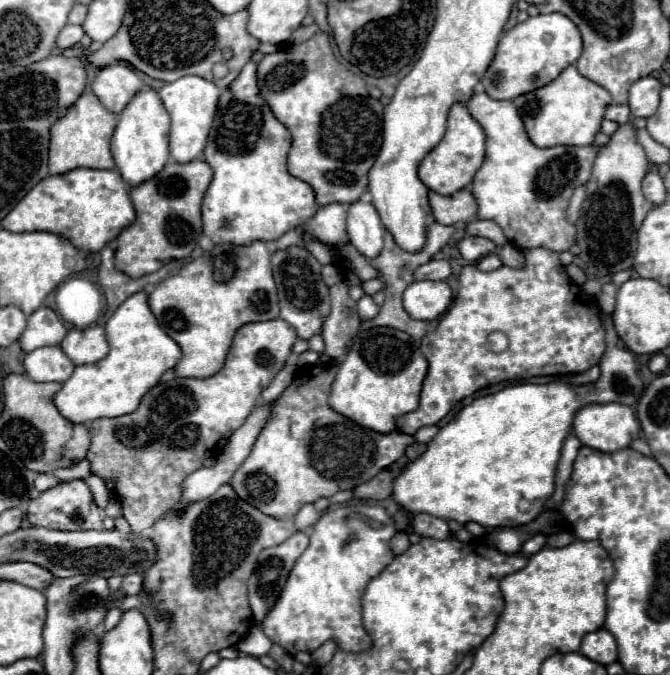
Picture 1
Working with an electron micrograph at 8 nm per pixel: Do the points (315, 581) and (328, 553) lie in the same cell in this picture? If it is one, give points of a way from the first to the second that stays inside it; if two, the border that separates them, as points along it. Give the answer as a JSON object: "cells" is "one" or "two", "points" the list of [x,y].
{"cells":"one","points":[[321,565]]}

